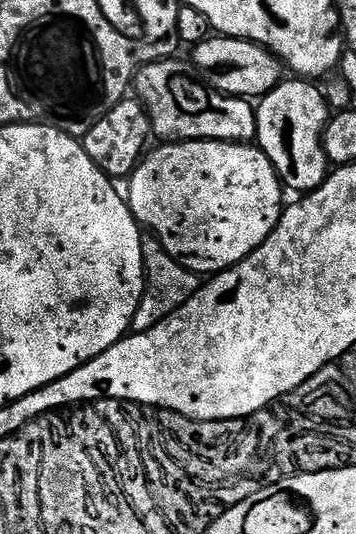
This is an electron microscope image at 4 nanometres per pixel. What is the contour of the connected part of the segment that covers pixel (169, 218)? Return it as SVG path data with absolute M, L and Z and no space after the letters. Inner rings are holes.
M188 139L185 141L170 141L165 145L158 145L154 152L151 150L134 168L134 172L128 179L130 184L130 195L128 191L128 202L130 204L130 212L134 215L134 220L139 223L153 238L160 241L160 245L164 245L164 249L173 257L177 263L184 265L195 275L199 277L213 277L219 271L226 271L232 265L236 265L240 261L244 261L244 257L250 254L264 242L272 233L272 229L276 229L276 225L280 221L284 210L284 202L282 203L282 191L284 192L284 184L278 178L276 169L272 165L272 161L268 161L268 157L262 152L261 147L251 145L250 143L225 143L219 139Z

